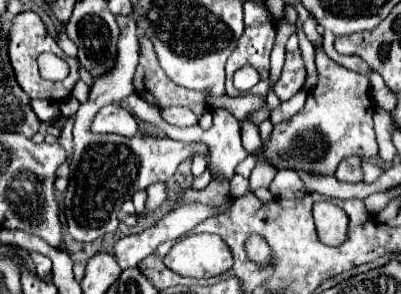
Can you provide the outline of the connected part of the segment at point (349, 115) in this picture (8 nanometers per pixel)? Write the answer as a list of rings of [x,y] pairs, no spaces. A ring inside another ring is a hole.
[[[316,46],[318,84],[308,94],[306,106],[290,120],[274,126],[268,138],[268,150],[256,150],[252,156],[272,164],[276,170],[302,170],[308,174],[332,176],[336,166],[346,156],[376,156],[378,144],[374,136],[374,104],[368,96],[368,78],[352,72],[326,56],[322,46]]]

